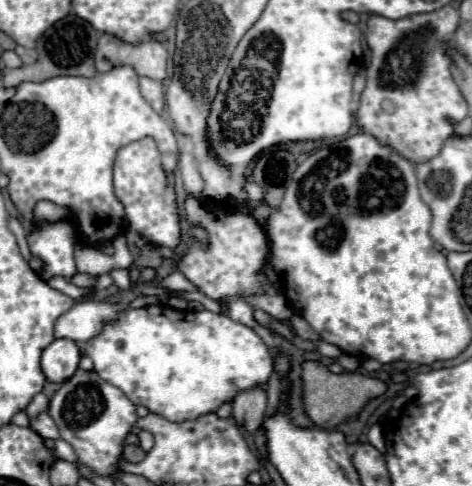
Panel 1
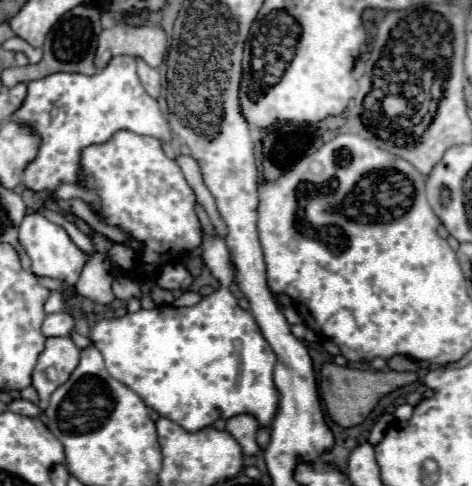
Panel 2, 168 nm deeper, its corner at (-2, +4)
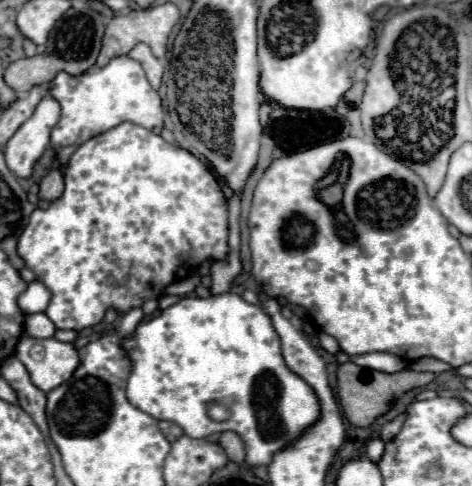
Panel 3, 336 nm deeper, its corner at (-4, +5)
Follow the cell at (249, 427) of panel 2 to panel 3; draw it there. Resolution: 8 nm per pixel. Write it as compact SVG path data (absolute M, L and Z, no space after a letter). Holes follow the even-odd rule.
M231 430L223 432L219 438L219 444L227 450L231 462L243 462L245 460L245 444L243 444L241 436L237 436L235 432L231 432Z

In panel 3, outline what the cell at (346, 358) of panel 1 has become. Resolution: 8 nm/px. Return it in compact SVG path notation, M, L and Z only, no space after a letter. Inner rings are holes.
M323 332L318 334L317 339L320 347L332 355L335 355L340 350L338 342Z

